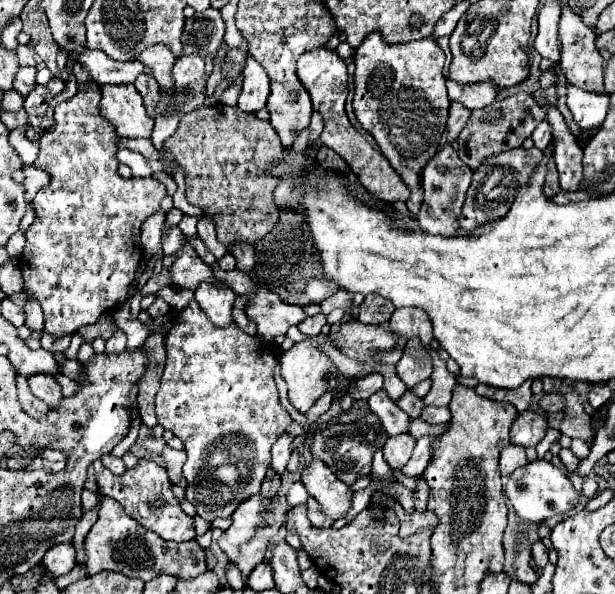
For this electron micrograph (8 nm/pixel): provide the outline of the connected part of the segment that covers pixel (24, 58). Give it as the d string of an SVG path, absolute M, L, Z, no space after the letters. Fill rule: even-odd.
M20 45L17 49L17 55L20 66L35 66L34 54L31 50L32 46Z

